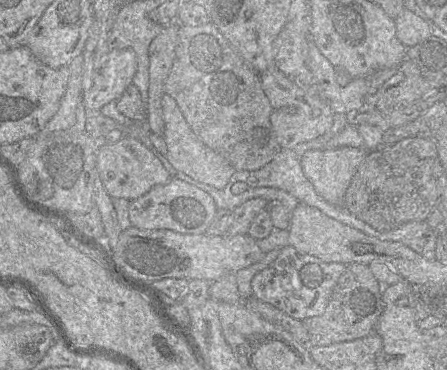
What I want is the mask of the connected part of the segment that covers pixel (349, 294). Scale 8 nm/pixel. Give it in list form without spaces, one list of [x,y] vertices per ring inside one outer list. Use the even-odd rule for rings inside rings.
[[[359,263],[346,265],[324,313],[303,320],[308,333],[308,347],[350,342],[368,336],[376,328],[386,308],[383,290],[384,286],[374,277],[368,265]]]

